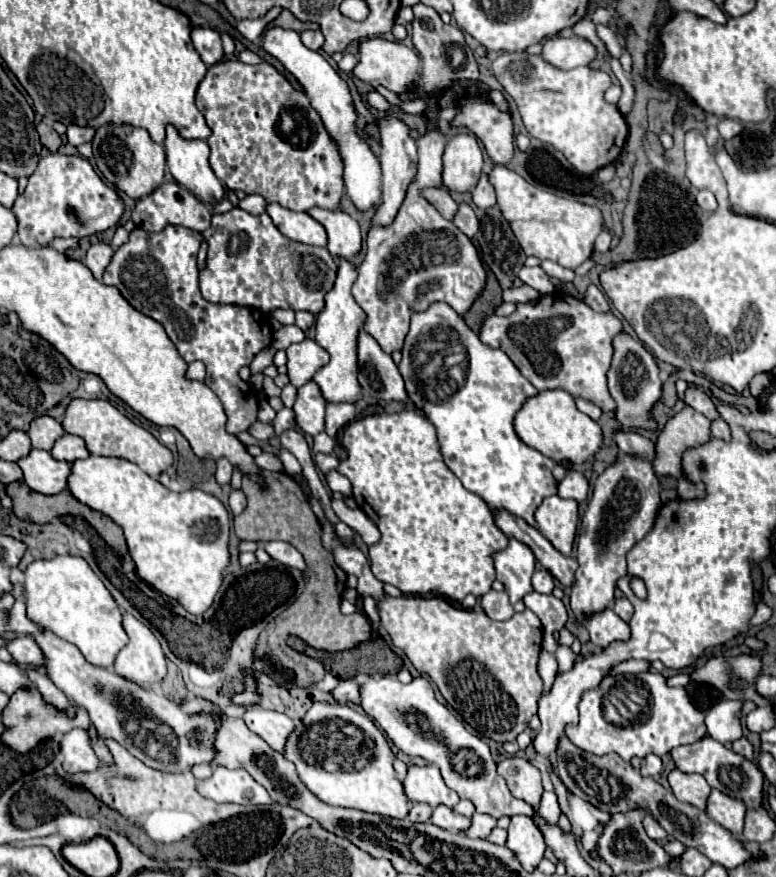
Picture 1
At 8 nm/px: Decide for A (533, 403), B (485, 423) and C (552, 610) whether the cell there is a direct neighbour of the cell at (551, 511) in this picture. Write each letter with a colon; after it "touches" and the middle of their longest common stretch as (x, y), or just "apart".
A: apart
B: touches (537, 507)
C: apart

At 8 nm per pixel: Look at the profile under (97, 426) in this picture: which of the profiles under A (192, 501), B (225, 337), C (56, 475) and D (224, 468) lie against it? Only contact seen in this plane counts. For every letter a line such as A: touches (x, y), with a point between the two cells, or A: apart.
A: touches (129, 461)
B: apart
C: apart
D: apart

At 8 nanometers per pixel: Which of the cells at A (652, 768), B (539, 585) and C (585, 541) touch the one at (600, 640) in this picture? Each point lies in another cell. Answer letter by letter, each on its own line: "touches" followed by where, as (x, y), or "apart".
A: apart
B: apart
C: touches (596, 613)

